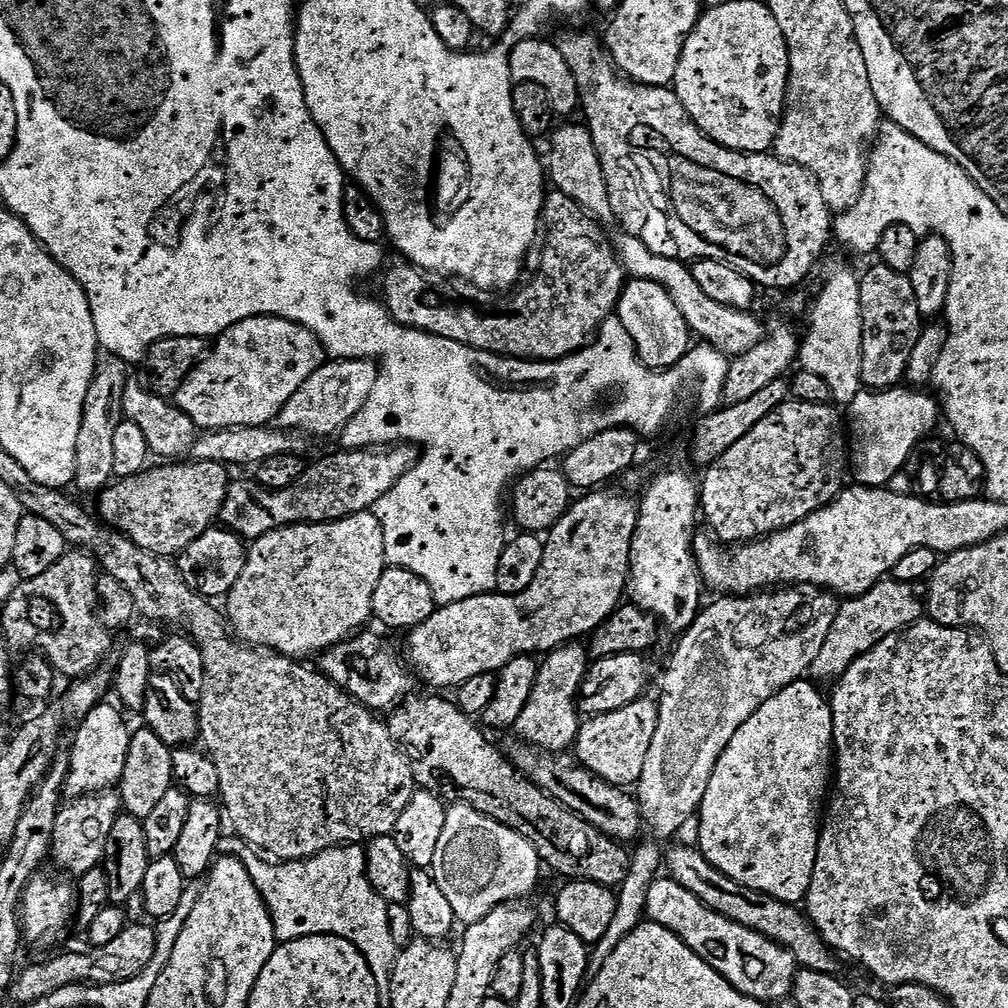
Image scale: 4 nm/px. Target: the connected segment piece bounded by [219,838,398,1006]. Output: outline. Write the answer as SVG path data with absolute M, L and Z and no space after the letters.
M221 839L219 851L239 856L246 866L272 916L277 941L307 936L337 936L348 940L364 955L374 974L374 982L378 982L378 1002L382 1006L390 1005L390 978L398 949L394 938L390 938L388 903L368 881L364 848L359 844L345 844L339 848L327 848L305 860L273 862L243 840L231 839Z

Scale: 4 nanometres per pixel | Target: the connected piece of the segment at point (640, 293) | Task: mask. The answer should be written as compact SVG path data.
M629 279L625 283L615 315L620 317L630 342L636 347L636 356L648 368L663 370L673 368L688 353L690 329L682 318L682 310L676 308L674 298L658 282Z

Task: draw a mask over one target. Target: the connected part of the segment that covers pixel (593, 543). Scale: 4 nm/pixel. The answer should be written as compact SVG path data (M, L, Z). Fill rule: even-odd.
M592 490L575 501L569 507L568 513L561 518L547 533L544 540L544 553L542 554L542 566L538 566L538 574L534 574L534 582L530 582L530 586L526 586L524 592L519 592L513 596L501 596L499 594L487 594L484 596L466 596L460 602L452 602L437 607L436 611L430 614L430 618L426 618L424 622L407 633L408 636L408 656L406 652L406 660L410 665L411 671L417 677L421 676L428 684L433 684L433 689L444 690L440 688L449 688L455 690L460 687L462 682L466 682L466 678L474 678L474 674L493 674L499 672L502 666L506 666L506 662L510 662L516 656L527 656L529 654L537 654L536 652L544 652L540 654L548 654L553 650L569 643L579 641L579 636L587 637L596 631L617 608L620 607L626 596L628 587L628 563L630 562L630 542L634 538L634 530L636 529L636 514L638 511L637 501L631 500L628 496L619 496L616 492L604 492L606 490Z

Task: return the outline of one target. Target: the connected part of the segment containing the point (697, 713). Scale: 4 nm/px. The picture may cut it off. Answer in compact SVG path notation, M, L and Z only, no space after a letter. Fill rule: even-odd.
M812 584L788 586L783 590L764 590L751 596L726 596L716 598L712 605L701 607L700 613L690 627L679 637L676 649L668 660L668 669L664 672L664 681L660 684L660 696L658 695L658 726L654 730L654 738L650 742L650 750L646 754L646 766L642 766L639 784L635 785L634 795L640 805L640 819L643 827L648 828L660 840L668 840L688 819L695 817L700 810L702 798L706 798L706 786L710 786L710 778L714 774L714 766L718 758L730 746L730 738L738 734L742 722L750 718L774 694L778 694L786 686L790 686L795 680L801 679L811 669L814 658L818 658L818 650L822 650L822 642L826 642L826 634L830 632L830 626L834 624L834 618L838 614L840 604L833 593L815 588Z

